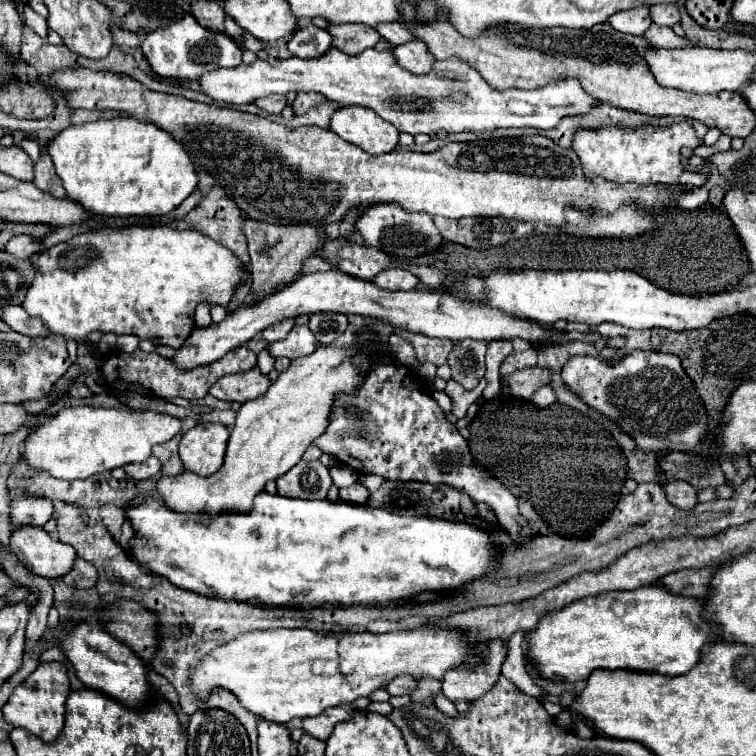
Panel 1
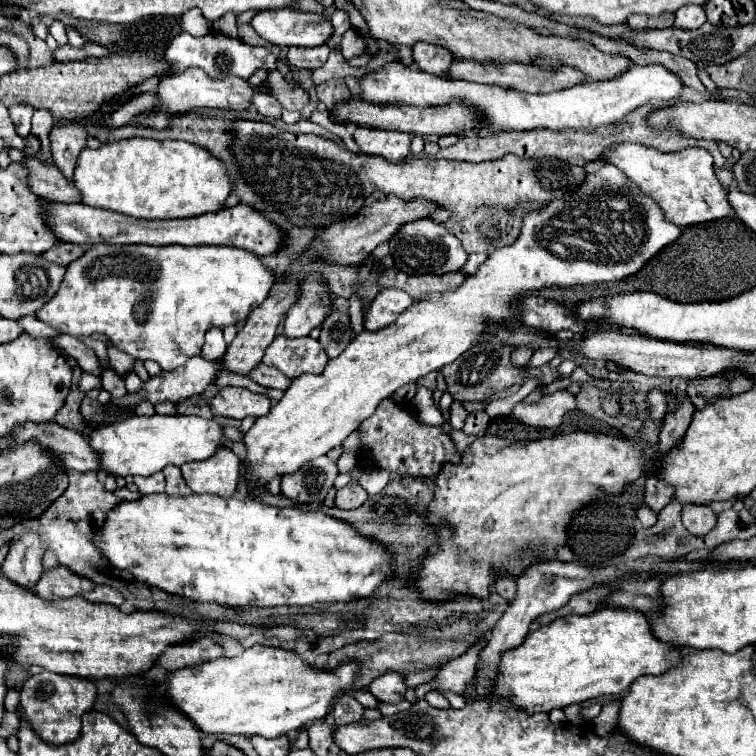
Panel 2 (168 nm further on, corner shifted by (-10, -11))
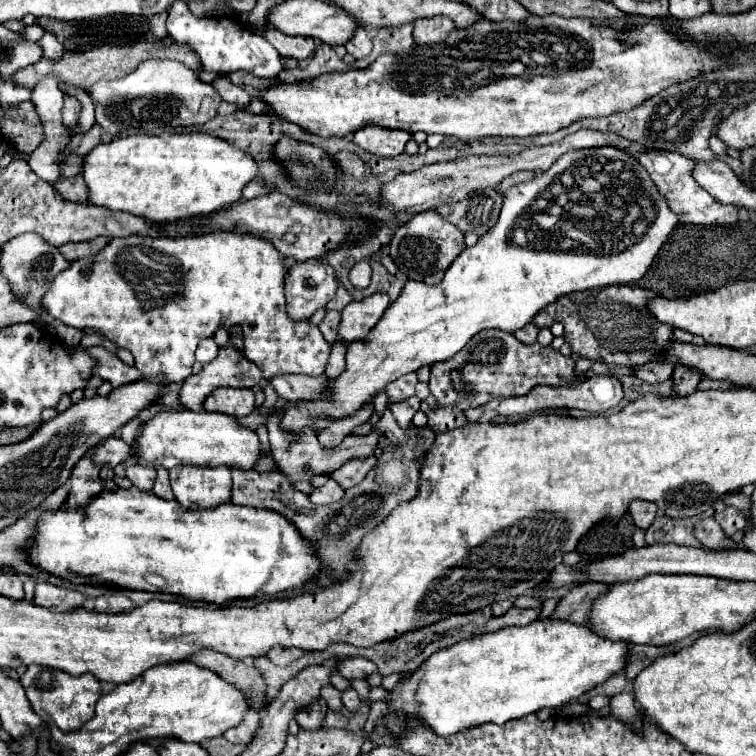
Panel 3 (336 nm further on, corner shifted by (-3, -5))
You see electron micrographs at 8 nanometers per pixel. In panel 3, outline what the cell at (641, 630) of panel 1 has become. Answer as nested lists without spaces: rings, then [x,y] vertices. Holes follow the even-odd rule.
[[[536,620],[528,626],[510,626],[482,636],[468,638],[432,654],[420,664],[420,668],[404,676],[390,692],[386,704],[388,714],[376,722],[376,728],[384,728],[394,738],[402,738],[410,722],[420,722],[438,736],[452,736],[466,728],[480,724],[504,724],[514,718],[524,718],[542,708],[560,708],[574,702],[584,692],[606,682],[612,674],[624,670],[628,644],[608,642],[598,638],[586,626],[576,626],[566,620]]]

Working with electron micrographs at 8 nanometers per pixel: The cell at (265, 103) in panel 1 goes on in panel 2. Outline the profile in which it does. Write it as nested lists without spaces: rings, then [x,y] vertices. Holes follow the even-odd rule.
[[[259,94],[259,96],[255,96],[253,106],[257,108],[259,114],[263,114],[267,118],[281,118],[281,112],[283,112],[283,106],[271,94]]]

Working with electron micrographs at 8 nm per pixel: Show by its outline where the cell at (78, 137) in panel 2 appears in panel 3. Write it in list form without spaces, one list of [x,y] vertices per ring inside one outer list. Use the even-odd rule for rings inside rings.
[[[66,96],[62,114],[64,114],[64,124],[68,128],[72,128],[76,124],[76,120],[78,120],[78,114],[80,114],[80,102],[74,96]]]

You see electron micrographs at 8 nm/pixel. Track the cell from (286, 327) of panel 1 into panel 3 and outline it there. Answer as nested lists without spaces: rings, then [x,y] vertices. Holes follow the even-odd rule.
[[[322,260],[294,262],[286,274],[286,312],[292,320],[306,320],[334,298],[338,288],[334,270]]]

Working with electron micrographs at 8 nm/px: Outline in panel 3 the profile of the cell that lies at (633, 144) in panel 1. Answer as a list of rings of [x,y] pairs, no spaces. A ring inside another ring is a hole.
[[[644,152],[636,154],[638,162],[648,170],[652,182],[656,182],[658,190],[668,198],[670,210],[680,214],[680,222],[686,224],[700,224],[700,226],[734,226],[738,224],[738,208],[732,204],[722,204],[716,198],[712,198],[702,186],[696,186],[696,180],[692,178],[692,158],[684,158],[676,152]]]

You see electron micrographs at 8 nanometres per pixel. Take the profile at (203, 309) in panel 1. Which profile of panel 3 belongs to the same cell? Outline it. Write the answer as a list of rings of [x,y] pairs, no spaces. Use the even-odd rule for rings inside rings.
[[[204,338],[204,342],[200,342],[200,346],[196,350],[196,360],[202,362],[202,364],[212,362],[218,356],[218,350],[220,348],[216,346],[216,342],[212,338]]]

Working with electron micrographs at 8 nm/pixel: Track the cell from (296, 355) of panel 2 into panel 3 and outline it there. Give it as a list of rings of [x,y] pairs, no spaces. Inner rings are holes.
[[[214,232],[214,234],[200,234],[196,238],[140,238],[140,236],[132,236],[132,238],[114,238],[100,254],[96,256],[88,256],[88,258],[80,258],[76,262],[70,264],[68,270],[60,272],[54,282],[52,288],[48,288],[48,292],[42,298],[42,306],[58,320],[62,320],[66,326],[74,326],[78,330],[82,328],[92,328],[102,332],[110,342],[114,342],[120,348],[128,348],[134,356],[134,366],[146,376],[164,376],[166,384],[176,384],[176,382],[184,382],[190,374],[192,374],[192,364],[194,364],[194,352],[198,342],[206,336],[214,336],[214,332],[224,326],[240,326],[244,338],[244,356],[254,362],[260,370],[262,370],[262,378],[264,380],[272,380],[274,376],[282,376],[282,374],[308,374],[308,376],[320,376],[326,368],[328,356],[330,356],[330,344],[322,338],[318,326],[310,324],[310,320],[292,320],[286,310],[284,310],[284,274],[286,274],[286,266],[284,266],[284,256],[272,246],[272,242],[252,236],[252,234],[238,234],[238,232]]]

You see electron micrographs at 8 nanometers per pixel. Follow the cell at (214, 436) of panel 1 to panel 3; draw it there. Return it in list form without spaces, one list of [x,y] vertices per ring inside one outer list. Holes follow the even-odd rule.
[[[176,466],[170,470],[170,484],[176,500],[182,508],[190,508],[190,504],[198,508],[214,508],[226,504],[230,500],[232,490],[232,470],[230,468],[196,468],[196,466]]]

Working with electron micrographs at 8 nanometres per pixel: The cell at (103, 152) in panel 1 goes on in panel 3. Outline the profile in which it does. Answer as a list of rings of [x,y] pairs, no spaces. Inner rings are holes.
[[[162,132],[160,136],[126,136],[110,144],[98,144],[84,158],[82,176],[90,188],[90,202],[108,210],[122,210],[152,218],[154,222],[178,222],[196,216],[208,216],[242,198],[242,188],[258,176],[258,166],[250,154],[238,150],[226,140],[206,132]]]

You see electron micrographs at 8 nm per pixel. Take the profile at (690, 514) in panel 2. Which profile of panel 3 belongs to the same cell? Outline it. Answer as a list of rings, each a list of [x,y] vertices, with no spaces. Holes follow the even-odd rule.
[[[706,518],[696,526],[696,538],[702,542],[704,548],[708,550],[732,550],[738,548],[716,524],[714,518]]]

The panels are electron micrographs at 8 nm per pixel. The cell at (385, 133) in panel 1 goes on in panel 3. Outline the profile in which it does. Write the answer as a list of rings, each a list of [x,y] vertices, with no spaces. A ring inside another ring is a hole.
[[[366,126],[354,132],[354,142],[364,148],[370,154],[382,156],[382,158],[396,158],[404,152],[406,142],[410,140],[410,132],[406,130],[388,130],[388,128],[376,128]]]

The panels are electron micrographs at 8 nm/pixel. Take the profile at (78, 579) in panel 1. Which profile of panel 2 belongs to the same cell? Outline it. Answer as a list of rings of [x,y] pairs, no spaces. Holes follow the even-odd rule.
[[[99,584],[91,592],[83,592],[83,598],[89,602],[105,602],[105,604],[113,604],[113,606],[123,604],[123,596],[109,584]]]

